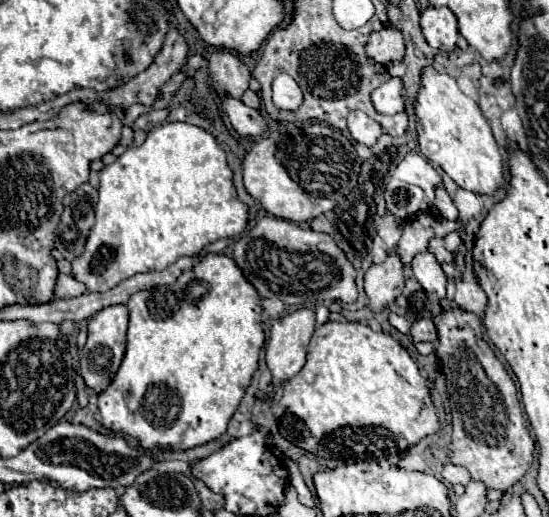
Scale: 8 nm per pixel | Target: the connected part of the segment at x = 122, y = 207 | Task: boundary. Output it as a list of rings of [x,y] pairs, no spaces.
[[[185,122],[157,126],[141,146],[129,146],[113,164],[105,166],[99,178],[95,226],[87,238],[85,252],[71,262],[73,278],[85,284],[89,292],[107,292],[139,272],[163,270],[179,256],[199,254],[207,244],[239,236],[247,228],[247,206],[237,200],[225,150],[203,128]]]

